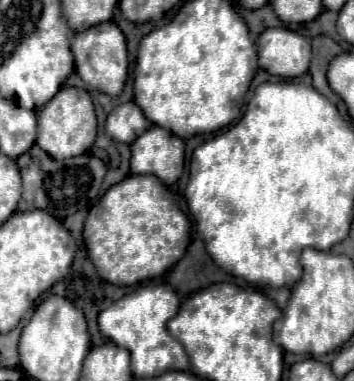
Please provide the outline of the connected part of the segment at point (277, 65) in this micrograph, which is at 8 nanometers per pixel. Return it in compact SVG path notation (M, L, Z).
M267 28L257 40L257 52L261 68L285 78L305 74L311 60L309 42L287 28Z

